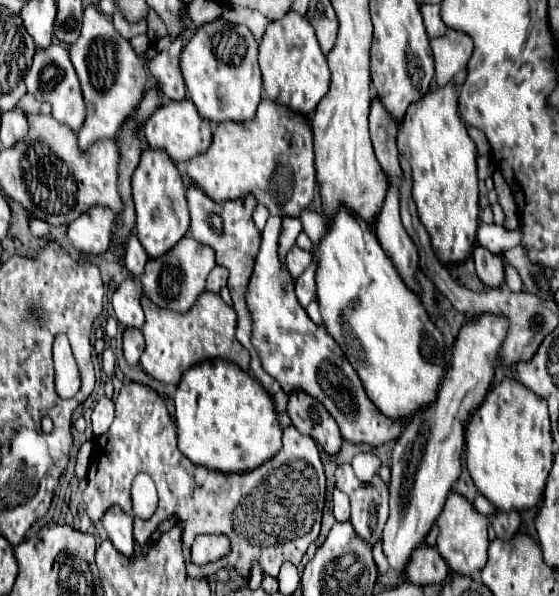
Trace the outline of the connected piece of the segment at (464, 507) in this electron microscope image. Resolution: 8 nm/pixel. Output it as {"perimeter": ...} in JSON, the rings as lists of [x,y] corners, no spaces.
{"perimeter":[[[450,492],[446,506],[444,506],[442,514],[438,516],[436,524],[440,528],[436,548],[444,556],[448,566],[458,574],[466,574],[466,576],[480,574],[484,570],[484,566],[488,564],[488,544],[490,544],[488,542],[488,518],[482,516],[480,512],[476,512],[462,494]]]}

